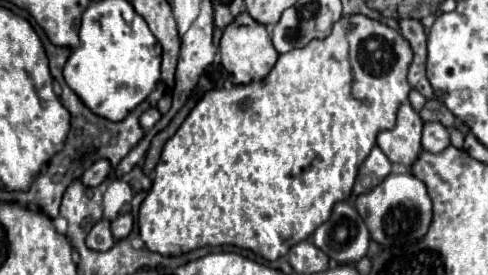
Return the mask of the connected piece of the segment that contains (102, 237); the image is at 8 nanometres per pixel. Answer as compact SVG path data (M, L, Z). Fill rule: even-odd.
M102 216L86 236L86 246L92 250L110 250L114 246L114 236L110 232L110 220Z

